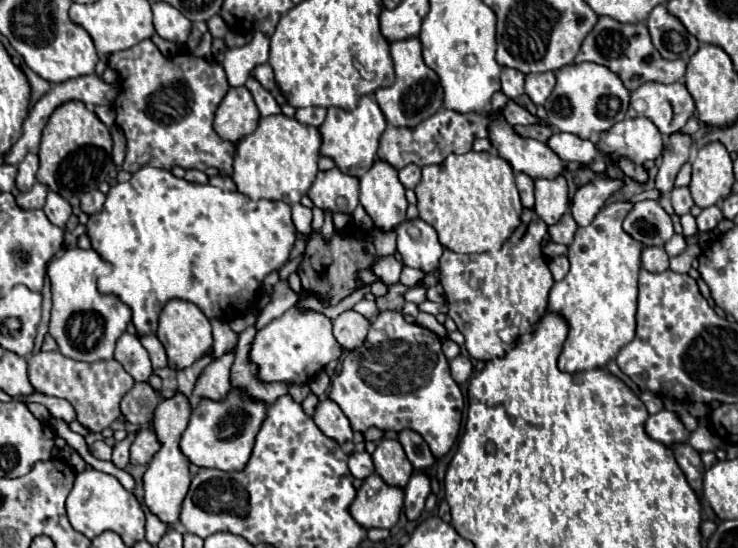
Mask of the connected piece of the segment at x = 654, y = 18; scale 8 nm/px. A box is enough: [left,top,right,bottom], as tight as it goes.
[648,5,700,61]

